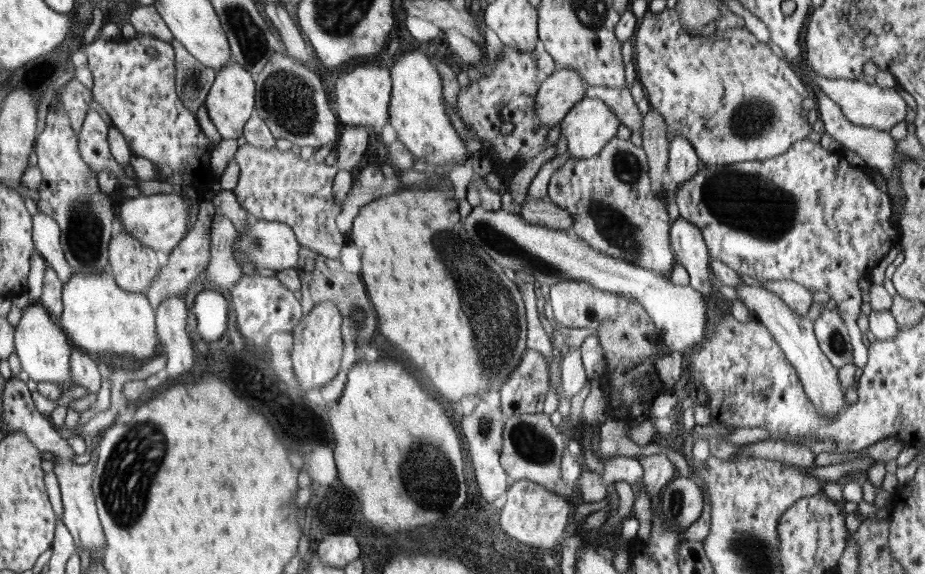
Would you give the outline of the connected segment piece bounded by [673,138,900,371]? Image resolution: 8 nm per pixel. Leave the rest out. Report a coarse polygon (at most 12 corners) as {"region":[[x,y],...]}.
{"region":[[803,138],[673,198],[711,260],[828,293],[900,243],[866,167]]}

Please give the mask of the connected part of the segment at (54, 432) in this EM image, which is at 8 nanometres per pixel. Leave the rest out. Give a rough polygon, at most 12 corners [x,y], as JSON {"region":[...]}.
{"region":[[6,383],[3,429],[24,432],[38,450],[76,456],[26,383]]}

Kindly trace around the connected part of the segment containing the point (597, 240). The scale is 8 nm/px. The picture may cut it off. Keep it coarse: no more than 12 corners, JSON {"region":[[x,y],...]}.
{"region":[[615,136],[550,177],[551,202],[610,257],[670,277],[667,202]]}

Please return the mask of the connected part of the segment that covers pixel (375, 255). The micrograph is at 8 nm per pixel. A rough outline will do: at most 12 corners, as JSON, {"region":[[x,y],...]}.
{"region":[[447,192],[360,208],[378,330],[452,402],[527,349]]}

